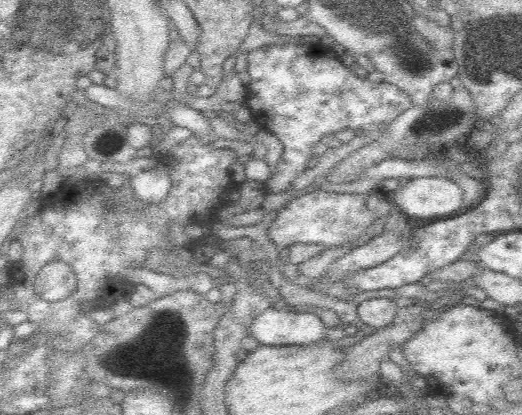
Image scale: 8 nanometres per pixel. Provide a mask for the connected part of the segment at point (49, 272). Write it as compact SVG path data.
M47 263L35 277L35 292L46 302L59 302L76 291L76 276L69 264Z

